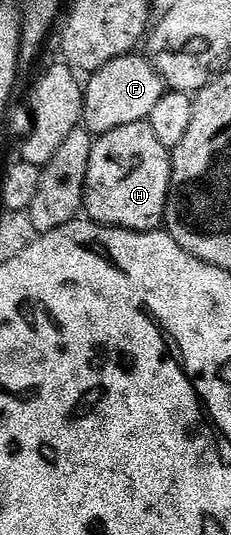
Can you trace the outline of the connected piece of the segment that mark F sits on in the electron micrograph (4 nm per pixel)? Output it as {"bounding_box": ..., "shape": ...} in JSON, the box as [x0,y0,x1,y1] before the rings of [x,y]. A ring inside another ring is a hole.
{"bounding_box":[83,53,166,137],"shape":[[[129,53],[107,63],[102,69],[91,72],[84,90],[83,126],[88,126],[92,137],[99,137],[118,129],[122,125],[143,123],[162,101],[166,84],[151,62],[143,54]],[[141,55],[141,56],[140,56]]]}

